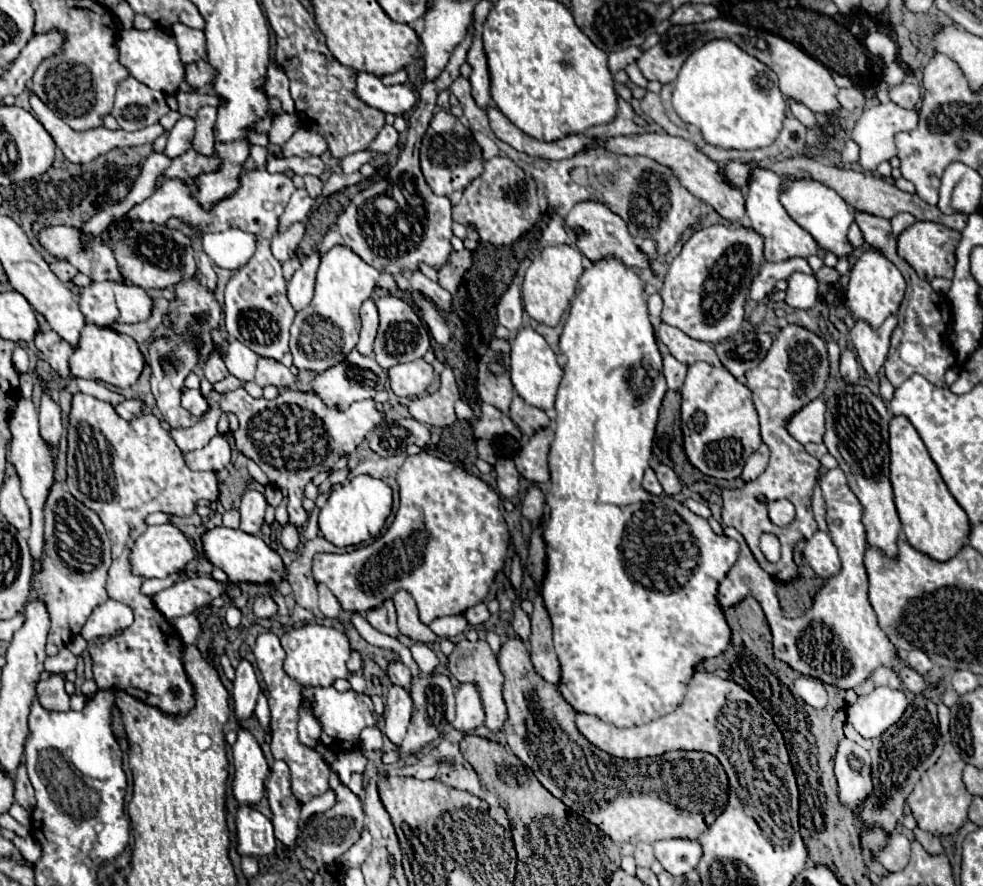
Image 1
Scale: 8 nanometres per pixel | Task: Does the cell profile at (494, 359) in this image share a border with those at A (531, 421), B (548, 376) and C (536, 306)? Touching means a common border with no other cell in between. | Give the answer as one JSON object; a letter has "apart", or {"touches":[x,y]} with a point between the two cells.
{"A":{"touches":[510,403]},"B":{"touches":[509,369]},"C":"apart"}

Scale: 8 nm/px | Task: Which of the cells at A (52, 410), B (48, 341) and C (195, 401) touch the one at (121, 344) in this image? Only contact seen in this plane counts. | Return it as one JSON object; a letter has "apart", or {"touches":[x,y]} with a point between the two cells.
{"A":"apart","B":{"touches":[69,363]},"C":"apart"}

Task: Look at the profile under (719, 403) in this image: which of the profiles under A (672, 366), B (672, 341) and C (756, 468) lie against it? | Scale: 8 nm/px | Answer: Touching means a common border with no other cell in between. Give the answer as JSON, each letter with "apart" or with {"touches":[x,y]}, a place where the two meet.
{"A":{"touches":[684,378]},"B":{"touches":[705,362]},"C":{"touches":[749,456]}}

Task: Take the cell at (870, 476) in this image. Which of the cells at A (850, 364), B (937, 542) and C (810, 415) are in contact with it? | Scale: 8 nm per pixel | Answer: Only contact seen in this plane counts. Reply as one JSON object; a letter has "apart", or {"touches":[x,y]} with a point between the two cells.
{"A":{"touches":[847,381]},"B":{"touches":[890,480]},"C":{"touches":[824,418]}}

